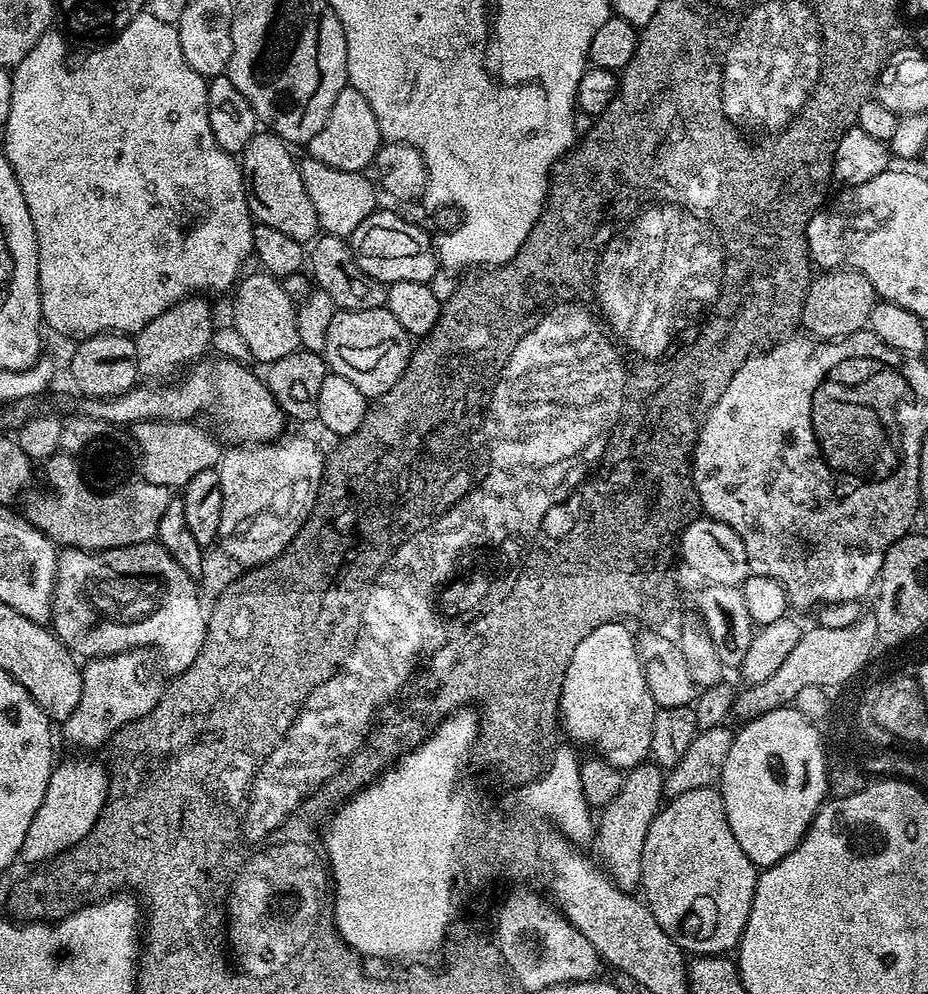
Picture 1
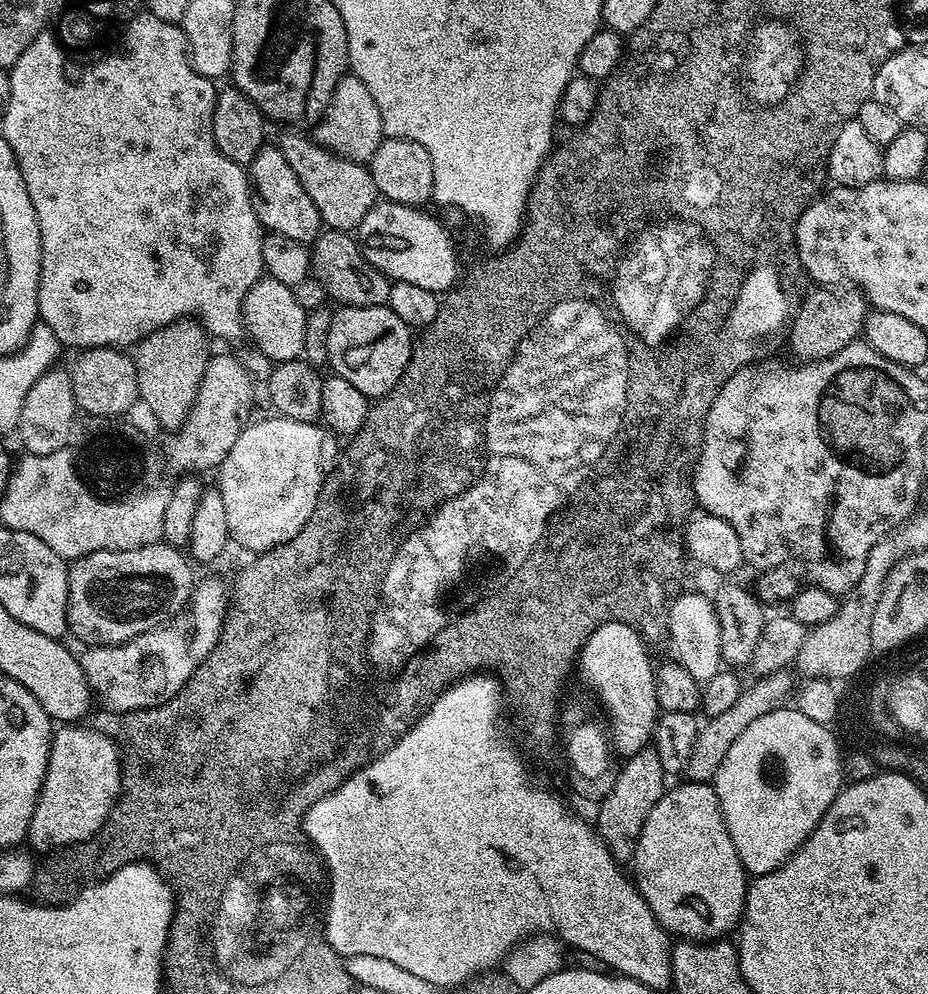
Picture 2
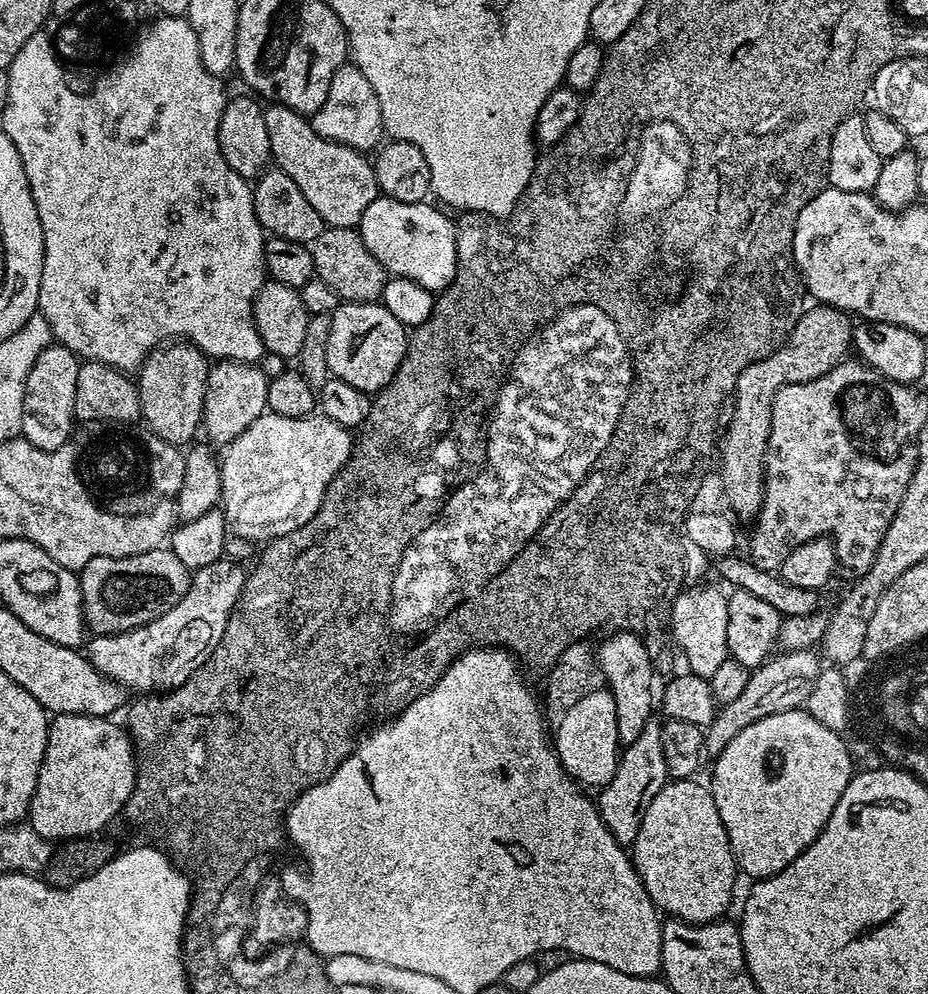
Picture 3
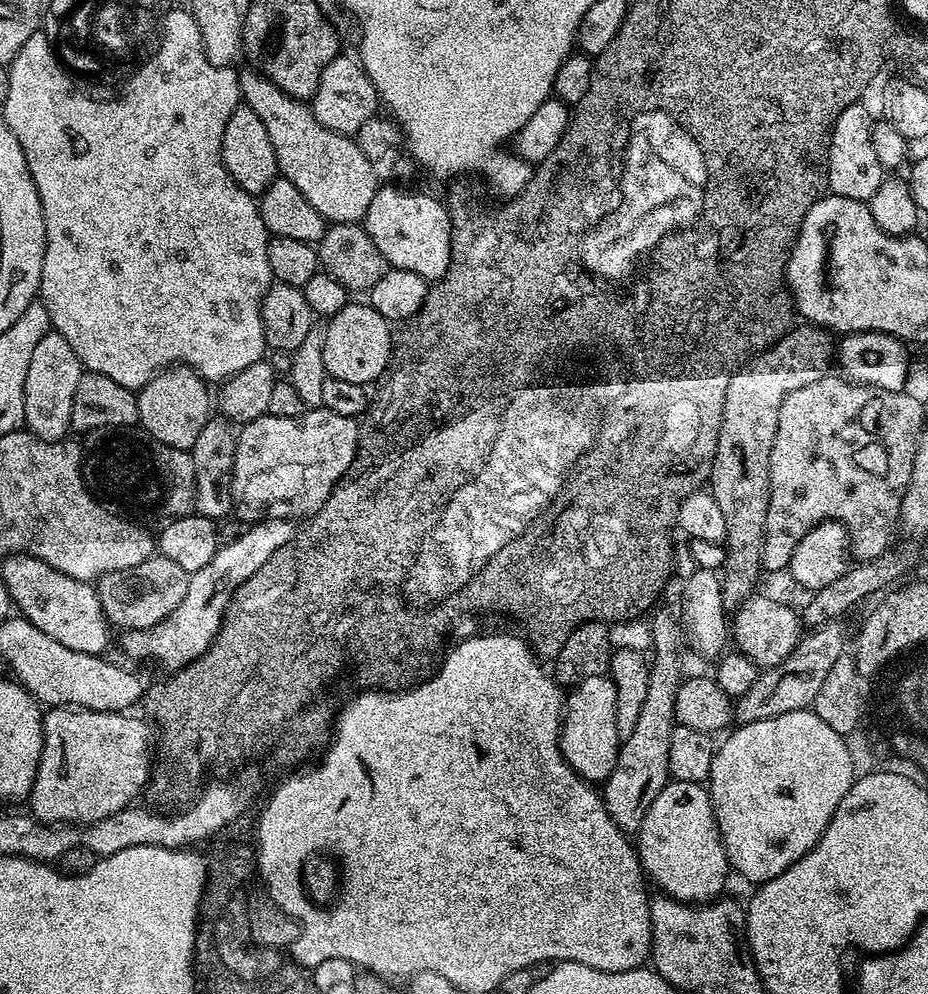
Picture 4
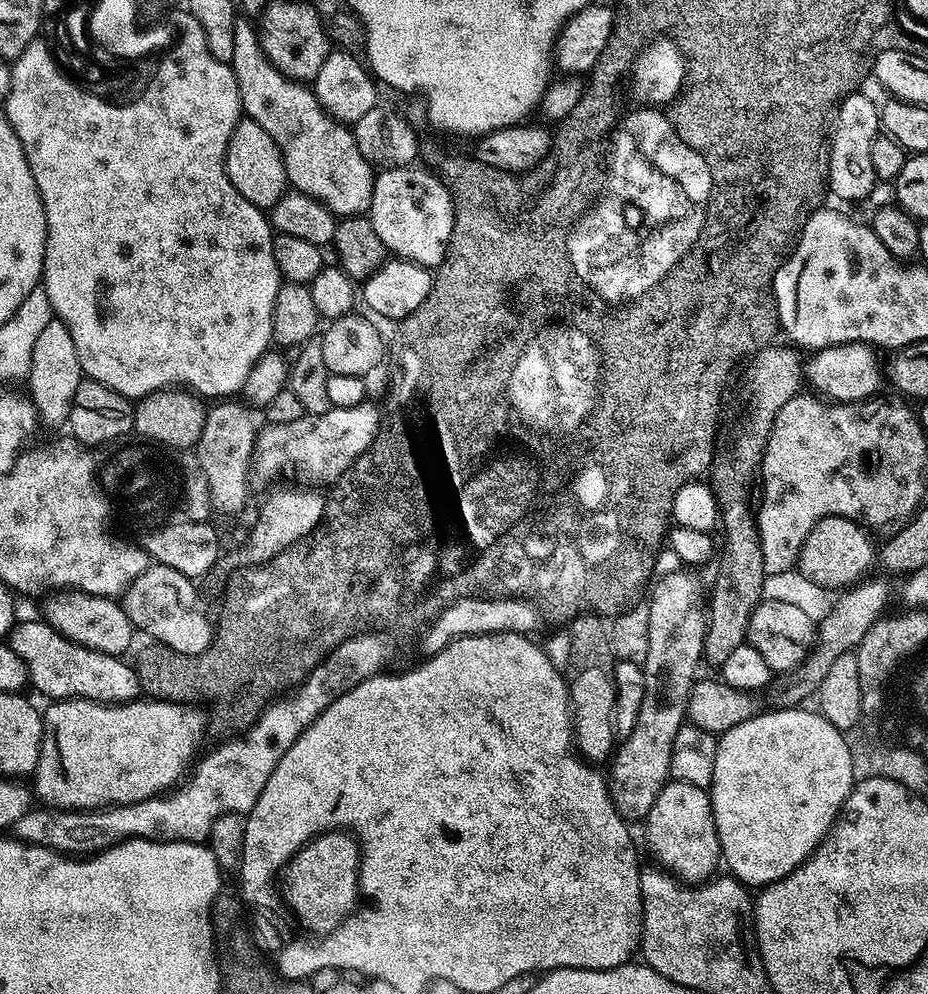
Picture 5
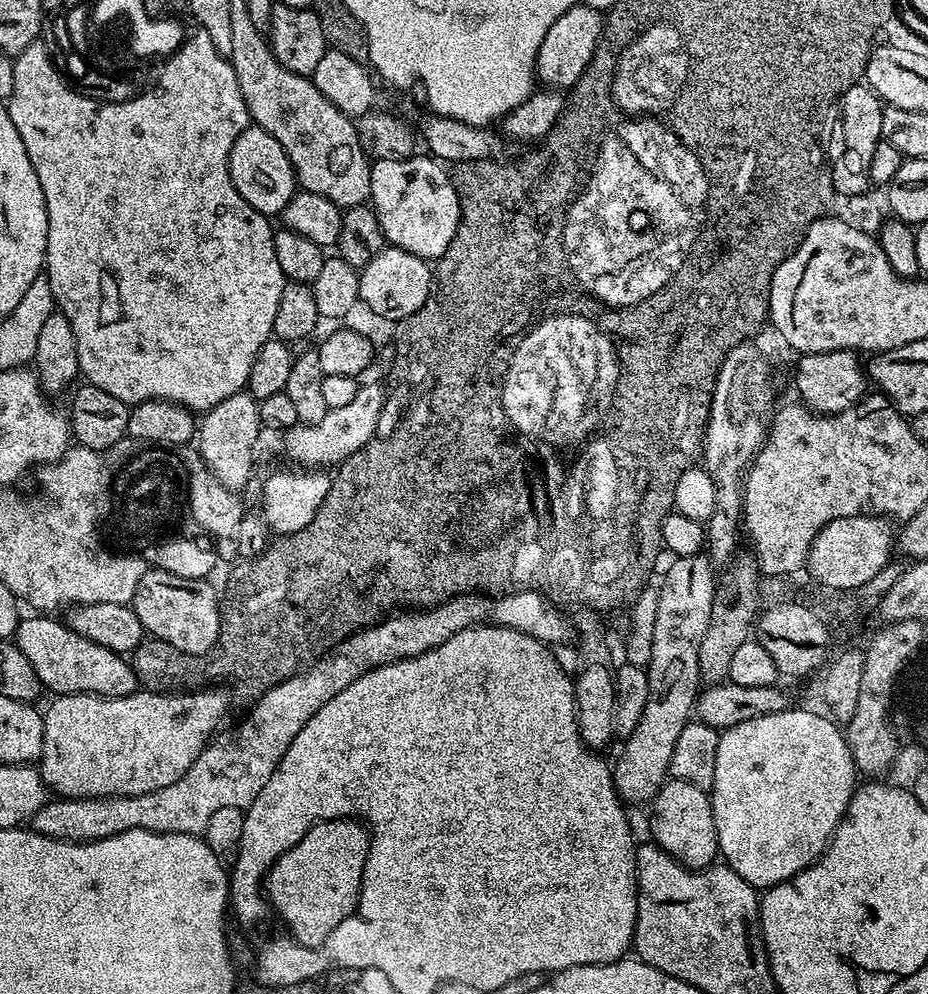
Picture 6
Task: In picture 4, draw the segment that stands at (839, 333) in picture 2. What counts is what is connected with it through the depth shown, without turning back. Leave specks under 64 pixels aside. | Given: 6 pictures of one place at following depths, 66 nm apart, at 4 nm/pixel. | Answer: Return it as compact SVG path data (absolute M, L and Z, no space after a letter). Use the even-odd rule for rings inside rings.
M793 327L772 347L756 353L732 375L730 386L726 389L722 426L718 430L718 446L708 475L708 484L714 502L718 502L718 510L722 510L722 518L726 522L726 534L722 541L725 563L721 588L724 606L728 610L739 608L744 600L753 595L757 589L756 582L759 576L762 576L766 514L770 510L770 450L774 446L774 434L778 434L778 410L782 410L782 402L786 402L786 398L794 394L794 390L802 390L802 386L810 386L810 382L818 382L822 377L829 375L831 368L828 367L831 364L833 367L834 364L834 340L831 340L833 337L823 328L803 327Z

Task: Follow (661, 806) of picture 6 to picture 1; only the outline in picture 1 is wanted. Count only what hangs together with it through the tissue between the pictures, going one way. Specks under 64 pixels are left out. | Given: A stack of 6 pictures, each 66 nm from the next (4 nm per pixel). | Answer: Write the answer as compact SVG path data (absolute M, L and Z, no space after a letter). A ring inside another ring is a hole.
M715 787L686 790L686 794L671 797L650 822L650 830L646 830L646 842L642 842L642 874L640 875L642 899L654 914L658 926L662 926L662 930L666 930L668 937L685 953L696 956L723 956L731 953L731 948L733 951L739 945L746 922L750 918L750 906L754 898L757 875L756 865L750 862L750 858L746 858L742 846L738 846L738 838L734 838L734 830L730 830L730 822L726 818L726 806Z

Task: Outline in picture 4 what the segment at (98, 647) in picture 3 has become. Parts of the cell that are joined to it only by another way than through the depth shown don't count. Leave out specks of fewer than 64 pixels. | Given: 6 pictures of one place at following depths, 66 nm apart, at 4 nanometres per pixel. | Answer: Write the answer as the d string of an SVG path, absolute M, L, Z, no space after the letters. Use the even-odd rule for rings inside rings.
M268 520L251 525L249 532L241 534L237 540L221 543L214 558L202 566L202 570L188 577L186 598L164 620L159 620L152 628L134 628L123 633L120 648L132 660L157 660L165 664L168 670L184 668L194 662L214 642L224 620L224 611L232 596L286 542L294 535L294 527L288 520ZM265 523L265 524L264 524Z

